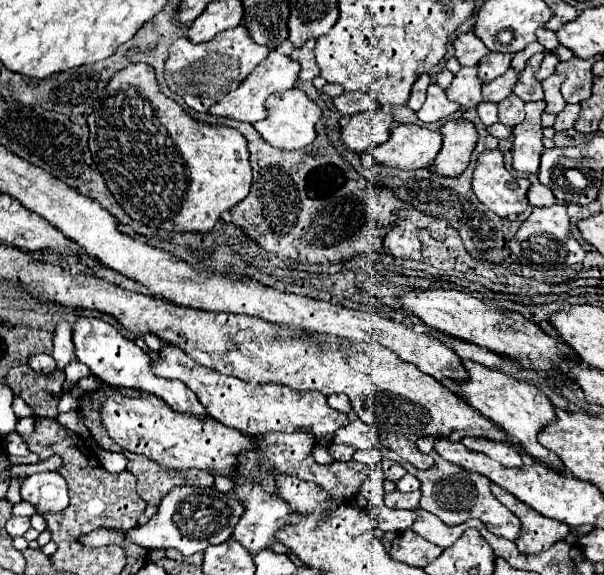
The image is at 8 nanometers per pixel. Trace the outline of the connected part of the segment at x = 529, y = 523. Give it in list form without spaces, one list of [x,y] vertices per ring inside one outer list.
[[[493,483],[491,491],[523,523],[521,535],[515,541],[517,549],[521,553],[529,553],[529,549],[533,553],[541,553],[543,549],[551,549],[551,545],[555,545],[555,541],[563,541],[569,535],[569,531],[571,531],[569,525],[559,523],[555,519],[549,519],[549,517],[543,517],[541,513],[523,505],[517,497],[511,497],[511,493],[507,493],[505,489],[499,489],[499,485]]]

